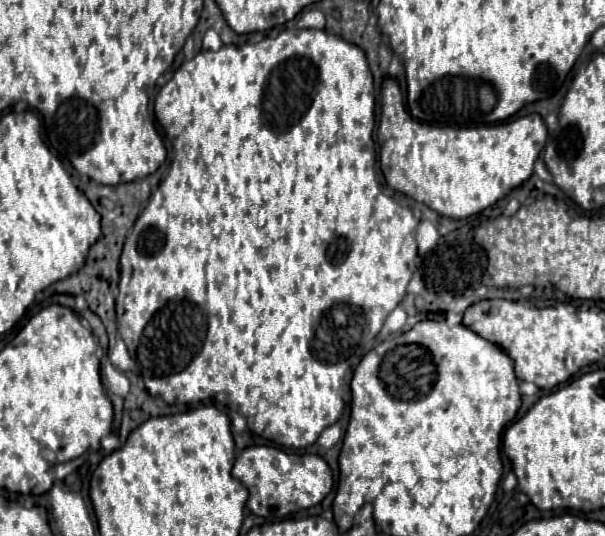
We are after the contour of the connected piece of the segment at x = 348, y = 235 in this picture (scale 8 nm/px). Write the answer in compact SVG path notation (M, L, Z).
M283 25L264 33L267 35L261 40L251 33L246 43L223 45L217 52L201 50L181 64L155 98L155 116L164 129L163 143L172 159L171 168L157 192L151 194L123 246L116 299L117 332L127 344L151 396L161 396L167 404L175 404L175 400L181 404L210 400L222 411L223 407L228 410L235 406L237 412L245 416L251 432L255 430L259 436L279 446L305 448L313 444L327 426L339 420L345 406L343 376L347 368L355 368L361 356L373 348L371 340L377 336L391 310L403 300L415 270L415 230L419 220L409 208L395 200L377 200L381 190L375 176L375 96L373 76L363 50L325 30L288 29Z

